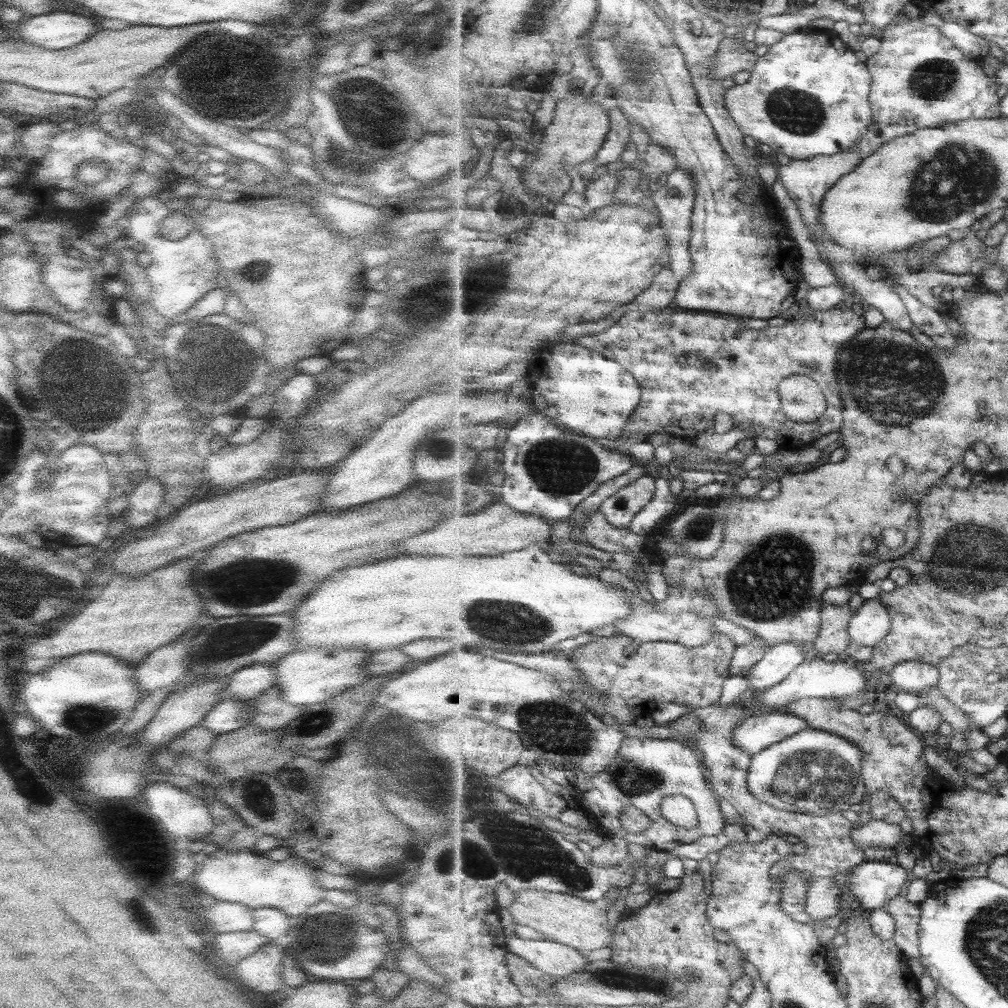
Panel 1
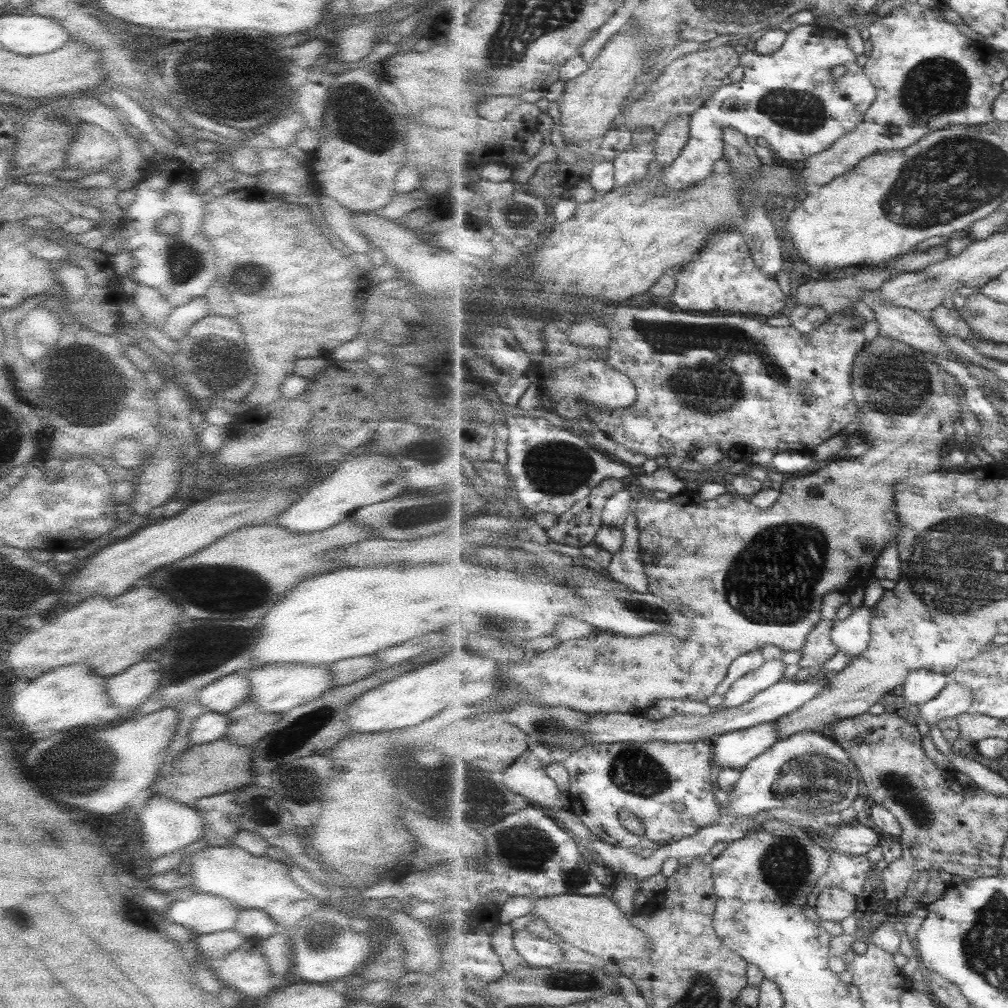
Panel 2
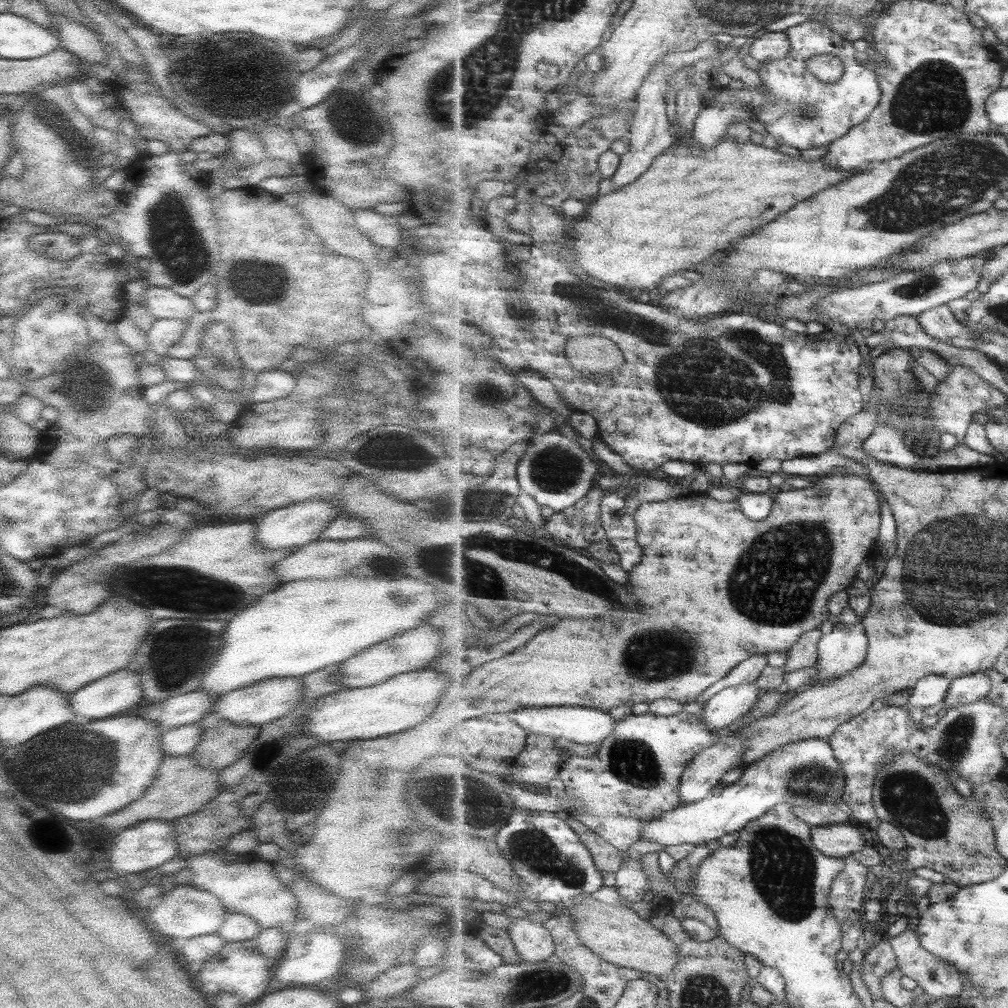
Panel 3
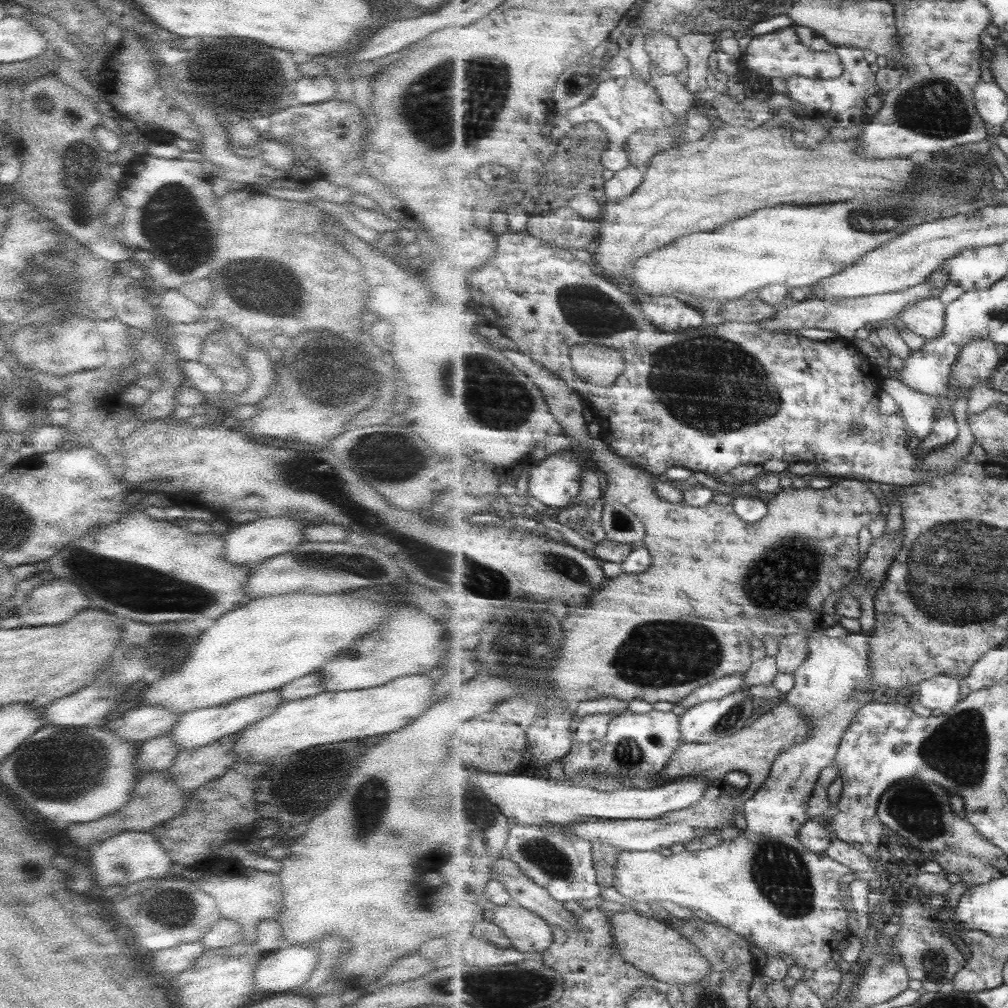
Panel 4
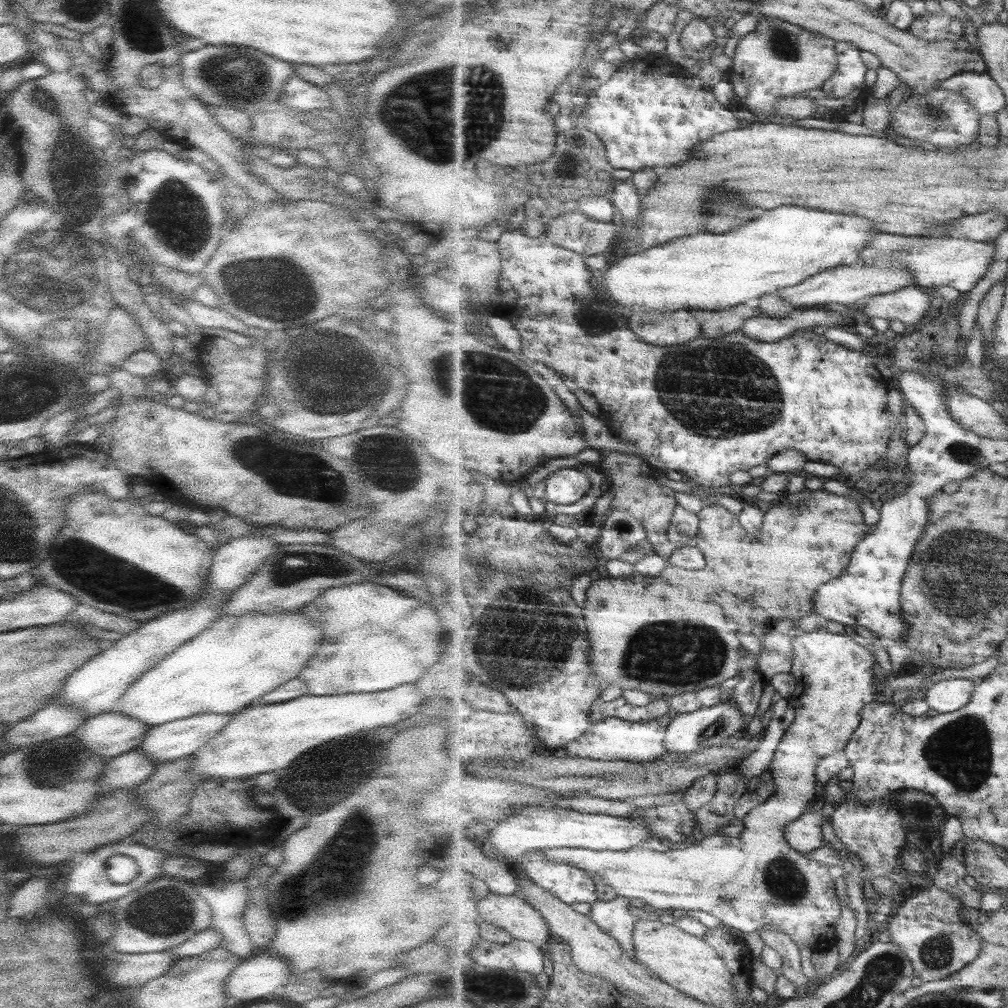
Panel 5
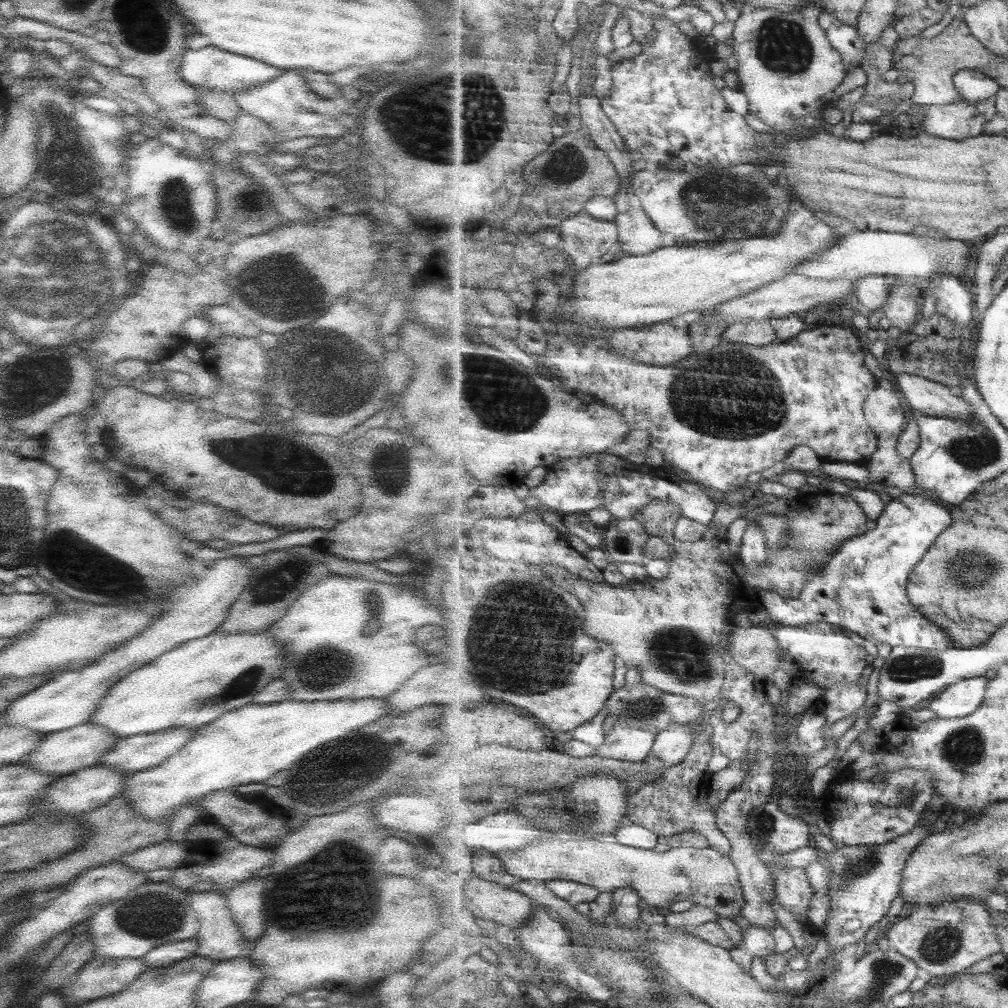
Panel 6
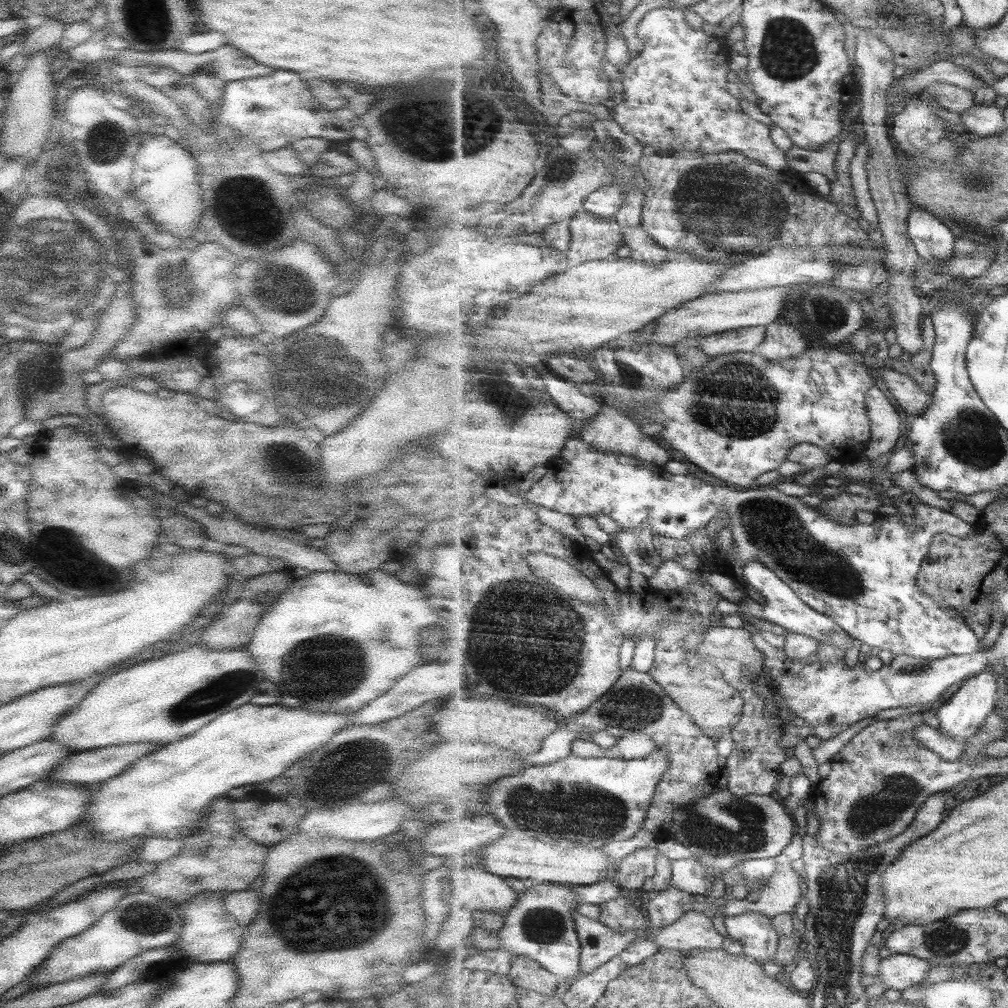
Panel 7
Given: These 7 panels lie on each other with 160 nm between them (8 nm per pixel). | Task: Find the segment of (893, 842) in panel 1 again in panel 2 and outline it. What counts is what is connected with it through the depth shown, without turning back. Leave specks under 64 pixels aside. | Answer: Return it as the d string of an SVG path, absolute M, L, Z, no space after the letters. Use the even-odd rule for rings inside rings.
M863 824L840 826L831 836L823 838L817 833L811 835L818 845L852 855L866 855L881 844L881 834L874 827Z

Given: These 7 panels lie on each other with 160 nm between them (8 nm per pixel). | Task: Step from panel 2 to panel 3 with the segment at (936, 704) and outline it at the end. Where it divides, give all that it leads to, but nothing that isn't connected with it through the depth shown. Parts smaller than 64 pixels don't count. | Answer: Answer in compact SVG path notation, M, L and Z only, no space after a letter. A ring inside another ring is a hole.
M986 671L975 672L951 681L945 697L946 710L965 704L973 704L986 698L991 690L991 679Z

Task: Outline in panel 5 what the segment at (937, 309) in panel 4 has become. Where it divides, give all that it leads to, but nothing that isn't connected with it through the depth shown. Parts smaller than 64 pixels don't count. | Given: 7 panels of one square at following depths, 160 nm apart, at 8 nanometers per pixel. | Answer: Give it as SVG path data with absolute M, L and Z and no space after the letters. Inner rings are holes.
M911 286L887 295L865 299L864 318L885 318L900 320L909 330L916 330L931 310L931 294L919 286Z

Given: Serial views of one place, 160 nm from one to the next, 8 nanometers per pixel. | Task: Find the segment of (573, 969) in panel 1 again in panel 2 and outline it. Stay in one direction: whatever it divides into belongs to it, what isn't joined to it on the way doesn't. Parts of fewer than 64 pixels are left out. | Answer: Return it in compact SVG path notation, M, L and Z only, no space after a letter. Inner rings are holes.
M526 928L514 934L514 949L533 968L551 968L565 963L564 948L550 940L533 936Z

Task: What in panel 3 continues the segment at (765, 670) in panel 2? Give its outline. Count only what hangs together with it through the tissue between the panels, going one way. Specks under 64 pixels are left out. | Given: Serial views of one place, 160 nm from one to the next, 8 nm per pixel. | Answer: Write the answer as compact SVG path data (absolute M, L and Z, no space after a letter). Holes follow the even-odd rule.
M755 683L732 686L712 696L703 706L701 719L713 734L725 734L737 728L739 720L751 712L763 692Z

